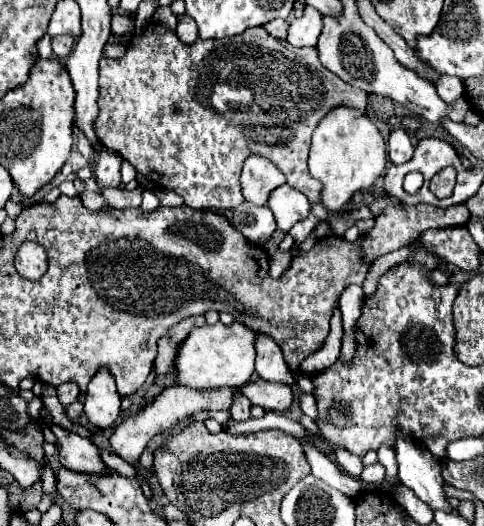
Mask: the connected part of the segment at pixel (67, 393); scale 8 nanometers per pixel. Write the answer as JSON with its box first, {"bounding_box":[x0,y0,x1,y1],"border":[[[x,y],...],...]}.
{"bounding_box":[58,381,80,405],"border":[[[74,381],[62,383],[62,385],[58,387],[58,399],[60,399],[62,405],[70,405],[70,403],[74,403],[74,401],[78,399],[78,395],[80,395],[80,389],[78,389],[78,385],[76,385]]]}

